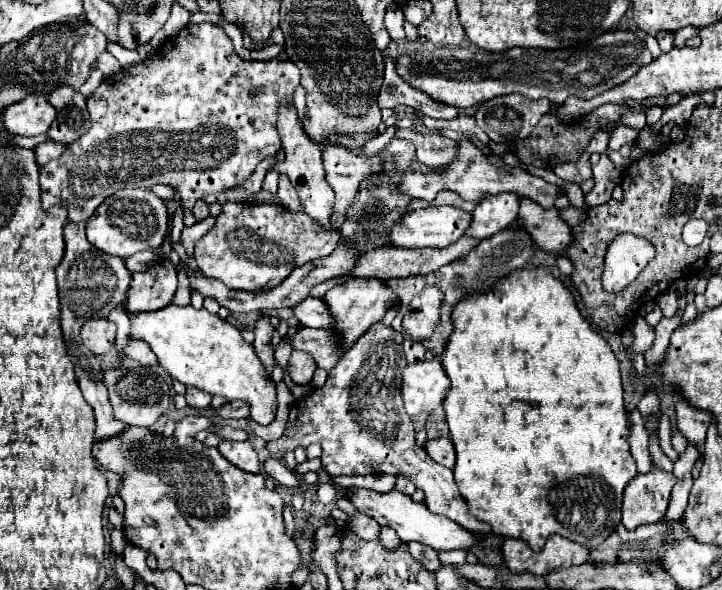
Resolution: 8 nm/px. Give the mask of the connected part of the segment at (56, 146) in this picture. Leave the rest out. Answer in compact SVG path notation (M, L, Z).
M48 141L48 143L40 143L34 147L34 153L36 153L36 163L38 167L46 165L50 159L56 159L64 153L64 145L62 143L56 143L56 141Z

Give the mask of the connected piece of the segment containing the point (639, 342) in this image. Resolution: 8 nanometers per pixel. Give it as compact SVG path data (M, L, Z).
M644 317L634 319L632 331L634 331L634 345L630 347L630 351L636 351L636 353L648 351L652 347L652 343L654 343L654 329L648 327Z

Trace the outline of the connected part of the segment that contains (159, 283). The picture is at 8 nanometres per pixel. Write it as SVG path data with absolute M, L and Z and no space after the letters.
M176 193L170 201L166 201L170 223L168 223L168 233L164 237L164 243L160 245L160 249L156 249L162 257L160 265L152 265L152 269L132 275L130 291L126 299L126 309L130 313L162 309L172 301L176 293L176 267L170 263L170 251L172 251L170 229L172 229L174 211L178 207L180 207L180 197Z

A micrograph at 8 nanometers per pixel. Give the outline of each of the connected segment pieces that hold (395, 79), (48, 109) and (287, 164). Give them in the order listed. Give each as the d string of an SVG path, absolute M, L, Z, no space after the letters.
M385 58L384 85L380 89L378 95L378 105L380 109L384 107L398 107L398 105L408 105L414 107L418 111L422 111L428 117L434 119L454 119L458 117L458 109L440 105L436 101L432 101L426 93L422 93L420 89L414 89L412 85L404 83L404 79L396 73L396 65L390 58Z
M28 95L4 111L4 129L12 135L40 135L48 131L54 119L56 109L44 95Z
M280 105L280 117L278 117L278 133L282 139L282 147L286 151L286 161L273 166L273 169L288 175L292 181L294 189L300 195L304 213L320 221L322 227L330 229L330 215L332 215L332 205L334 205L334 191L326 181L324 165L322 165L322 147L314 143L302 129L302 123L298 119L298 111L294 105Z

